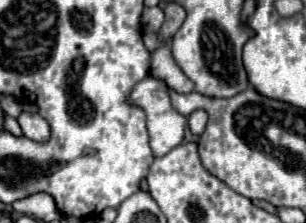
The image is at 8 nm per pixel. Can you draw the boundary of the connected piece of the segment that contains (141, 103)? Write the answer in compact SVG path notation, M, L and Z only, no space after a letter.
M144 78L128 94L128 104L146 112L146 128L154 156L166 156L184 140L186 116L170 104L166 84L158 78Z

